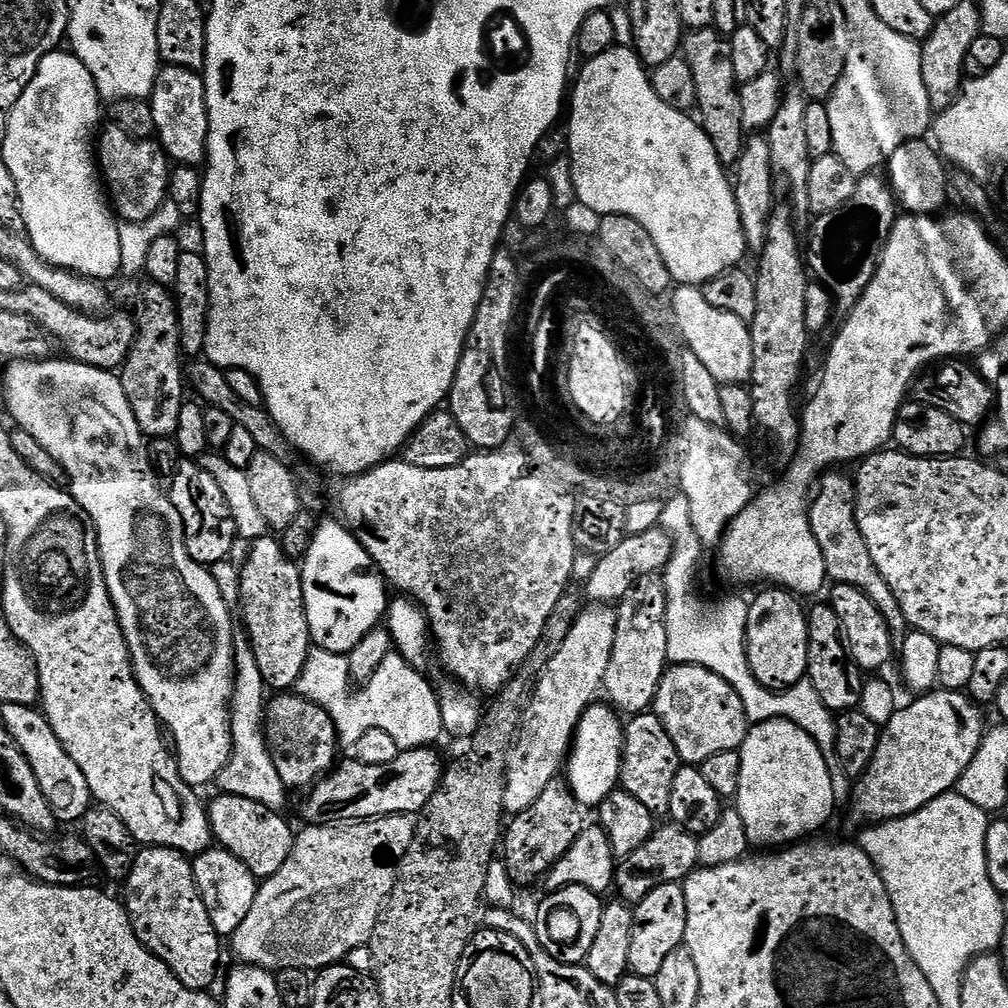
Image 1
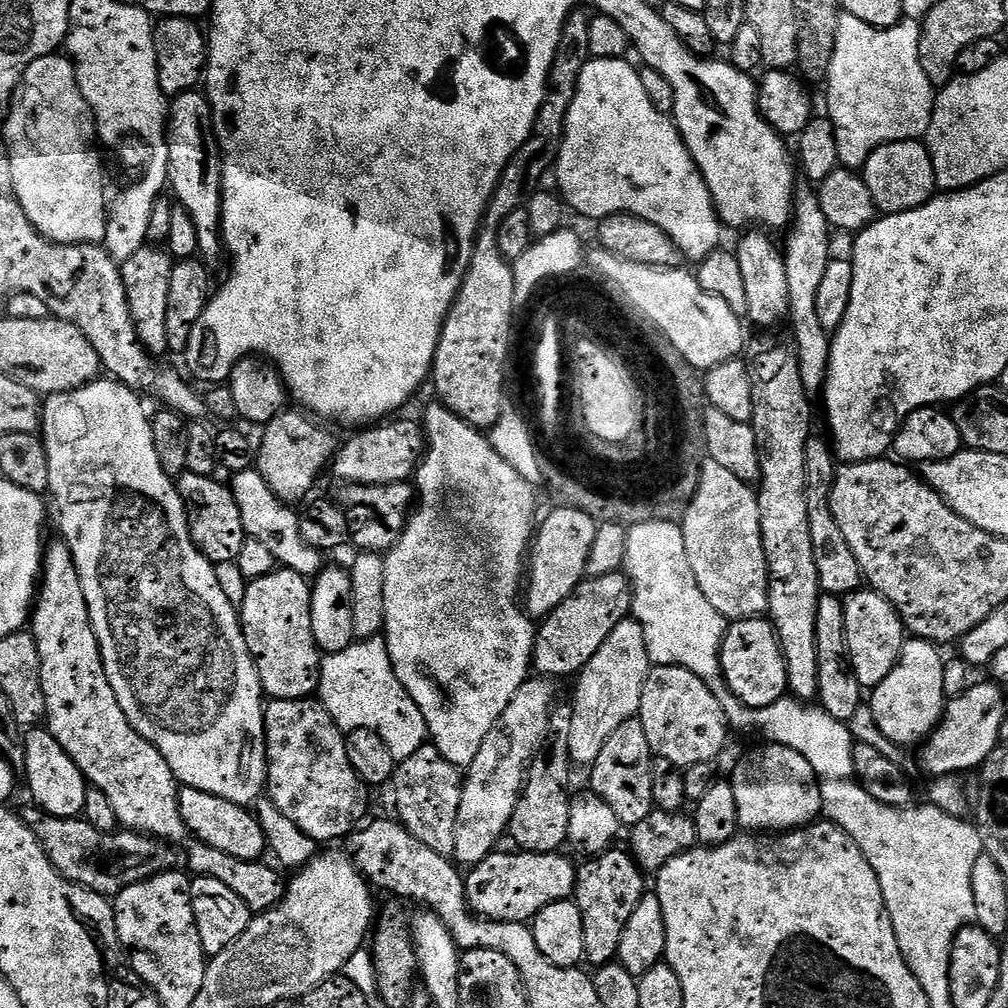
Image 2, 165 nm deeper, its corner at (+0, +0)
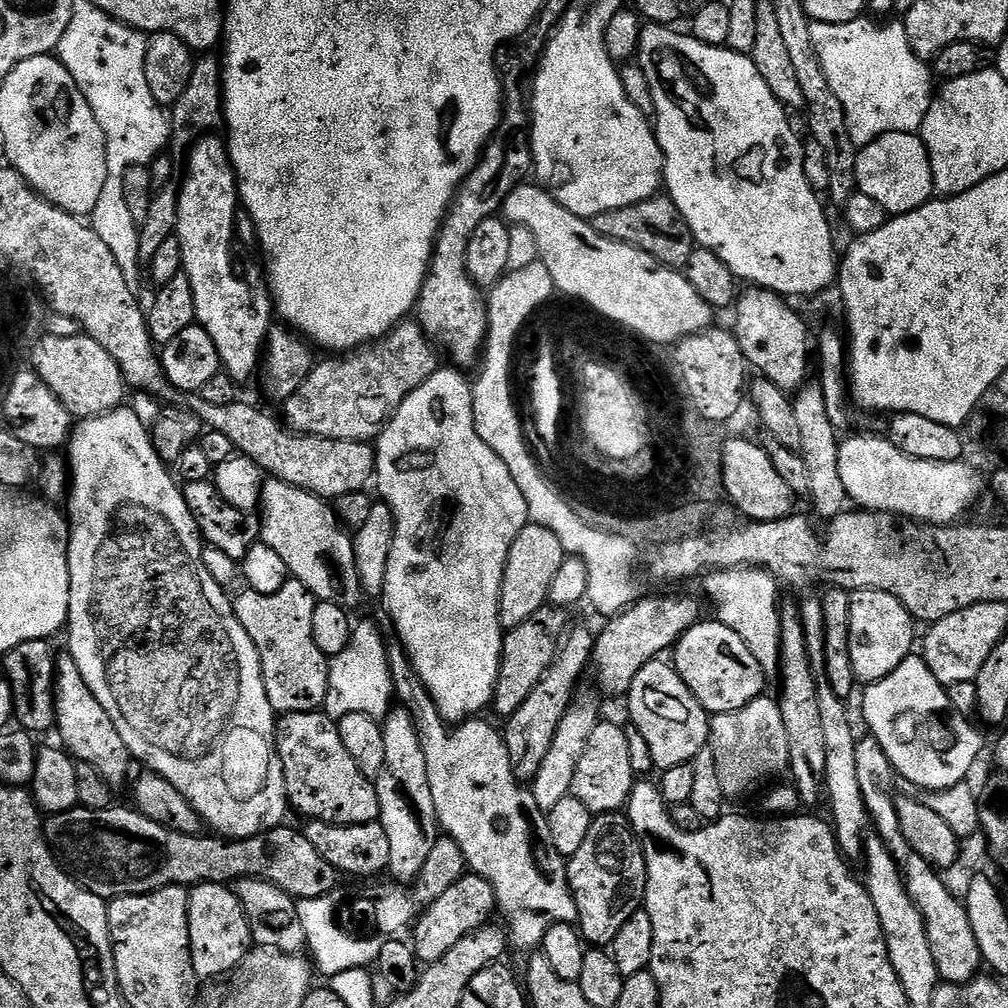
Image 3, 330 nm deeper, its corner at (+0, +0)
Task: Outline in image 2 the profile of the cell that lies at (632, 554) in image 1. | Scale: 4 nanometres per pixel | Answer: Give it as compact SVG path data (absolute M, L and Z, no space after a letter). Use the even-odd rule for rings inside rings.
M623 571L585 578L577 588L554 609L543 617L536 634L534 668L541 677L575 677L598 654L598 646L610 638L614 626L629 619L632 611L632 581Z

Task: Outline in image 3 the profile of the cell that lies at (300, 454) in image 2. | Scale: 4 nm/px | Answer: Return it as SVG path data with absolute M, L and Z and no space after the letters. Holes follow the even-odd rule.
M401 322L384 337L359 350L353 350L339 358L321 359L311 370L310 378L302 382L298 394L283 401L283 419L291 431L305 436L319 436L321 440L362 440L372 442L383 432L393 414L402 402L426 378L430 378L441 367L442 361L436 357L438 348L418 322Z

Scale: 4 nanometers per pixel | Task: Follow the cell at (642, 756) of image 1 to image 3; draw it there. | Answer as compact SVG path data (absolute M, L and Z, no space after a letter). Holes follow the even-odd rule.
M601 722L596 724L590 742L586 742L586 750L582 750L582 759L578 762L578 770L574 770L574 782L571 795L582 802L593 812L620 812L627 805L632 788L638 782L638 774L634 766L630 766L630 742L628 733L616 724Z

